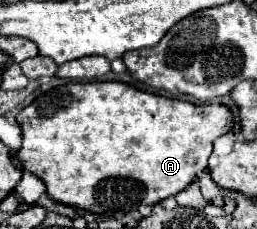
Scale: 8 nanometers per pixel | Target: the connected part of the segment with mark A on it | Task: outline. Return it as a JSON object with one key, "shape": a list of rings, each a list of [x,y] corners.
{"shape":[[[72,81],[72,83],[60,85],[48,93],[42,93],[40,97],[36,97],[28,107],[24,107],[18,113],[16,121],[22,127],[22,149],[16,157],[20,159],[24,169],[32,171],[34,175],[38,175],[44,181],[48,197],[52,197],[60,203],[66,203],[74,209],[86,209],[92,213],[116,213],[116,211],[130,211],[130,209],[136,209],[140,205],[156,205],[162,199],[184,191],[196,179],[196,175],[208,167],[208,157],[212,155],[212,149],[214,149],[212,143],[218,137],[226,135],[234,127],[234,113],[228,105],[192,103],[192,101],[184,101],[184,99],[170,99],[170,97],[140,91],[140,89],[136,89],[128,83],[122,83],[122,81],[90,81],[90,83]]]}

